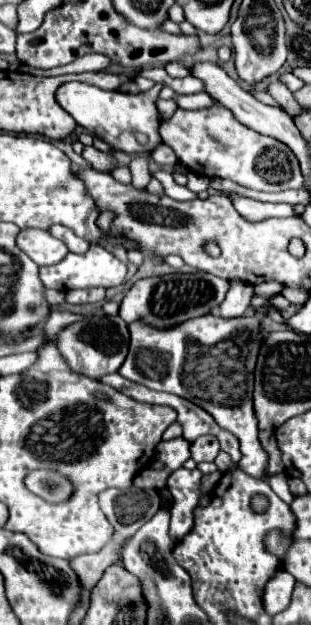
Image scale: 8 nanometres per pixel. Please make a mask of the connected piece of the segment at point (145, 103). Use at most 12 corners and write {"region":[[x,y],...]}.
{"region":[[62,84],[58,104],[112,150],[150,152],[162,140],[144,94]]}

